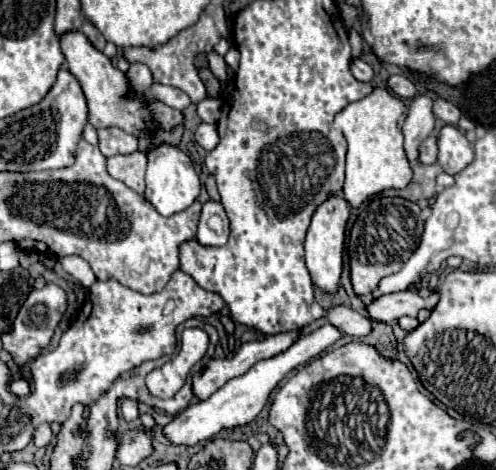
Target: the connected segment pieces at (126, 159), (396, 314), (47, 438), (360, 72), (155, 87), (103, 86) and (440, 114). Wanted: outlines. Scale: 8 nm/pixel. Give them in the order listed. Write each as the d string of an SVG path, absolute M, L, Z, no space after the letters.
M132 152L132 154L118 154L108 158L108 172L112 178L124 182L138 194L144 194L144 172L146 172L146 154Z
M404 290L396 294L382 296L366 306L372 320L392 324L402 316L416 316L423 308L432 310L439 300L439 293L432 291L427 299L422 298L416 290Z
M44 422L44 424L40 424L38 428L36 428L36 432L34 432L34 444L38 446L38 448L42 448L42 446L48 446L50 442L52 442L52 428L50 428L50 424L48 422Z
M360 58L352 60L352 66L350 66L350 70L352 70L354 78L356 78L356 80L362 80L362 82L370 82L370 80L372 80L372 76L374 76L372 68L370 68L366 62L362 62Z
M152 84L150 94L156 96L160 102L176 108L176 110L184 110L190 106L190 98L186 92L174 88L174 86L164 86L164 84Z
M68 32L60 38L60 48L66 56L66 64L68 70L76 76L76 80L82 86L82 92L86 96L88 102L88 122L94 128L122 128L128 134L134 134L138 138L142 136L150 136L154 132L158 132L158 122L152 114L152 110L148 108L148 102L152 96L150 94L142 94L142 96L134 96L128 84L128 78L124 72L120 72L118 68L112 66L112 62L100 52L96 50L88 38L82 32Z
M442 98L434 100L434 108L432 110L434 110L434 116L444 120L446 124L456 124L460 120L460 116L462 116L458 106L454 106L454 104L450 104L450 102L442 100Z

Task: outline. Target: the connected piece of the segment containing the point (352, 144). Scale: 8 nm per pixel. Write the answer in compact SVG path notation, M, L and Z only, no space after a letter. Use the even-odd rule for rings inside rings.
M374 88L366 98L348 104L336 114L334 126L348 142L346 152L346 182L344 200L350 208L358 208L366 198L386 188L406 188L412 180L412 168L402 146L402 124L408 116L408 106L402 98L392 96L386 88Z

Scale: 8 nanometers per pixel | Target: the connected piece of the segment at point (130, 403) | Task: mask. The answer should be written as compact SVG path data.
M126 398L126 400L122 402L122 406L120 406L120 412L122 412L122 418L124 418L126 422L136 420L136 418L138 418L138 402Z

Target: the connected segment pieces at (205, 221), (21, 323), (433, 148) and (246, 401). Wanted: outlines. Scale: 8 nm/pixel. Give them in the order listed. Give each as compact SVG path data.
M208 200L202 208L196 240L202 246L224 246L228 242L228 232L230 232L230 224L222 204Z
M46 284L46 288L30 292L30 296L22 304L22 308L20 308L16 320L14 320L12 332L8 332L8 334L2 336L4 348L14 356L14 360L20 366L26 364L28 360L36 358L38 352L48 346L48 342L50 342L50 338L52 338L52 334L54 334L54 330L56 330L56 326L58 326L64 310L66 310L66 292L60 286Z
M428 136L422 146L420 146L420 162L422 164L434 164L436 162L436 154L438 154L438 144L436 144L436 136Z
M324 324L318 330L302 336L298 342L294 342L286 352L280 352L274 358L268 360L260 360L256 362L246 374L236 376L232 380L228 380L218 392L214 392L208 400L190 404L184 412L180 412L166 428L164 434L174 442L174 444L184 444L184 446L194 446L202 440L208 440L212 436L216 436L222 430L230 430L236 426L246 426L250 424L264 408L270 392L278 386L278 382L296 366L306 364L310 358L316 358L318 354L322 354L328 346L332 346L334 342L338 342L340 338L344 338L344 332L334 326L334 324Z

